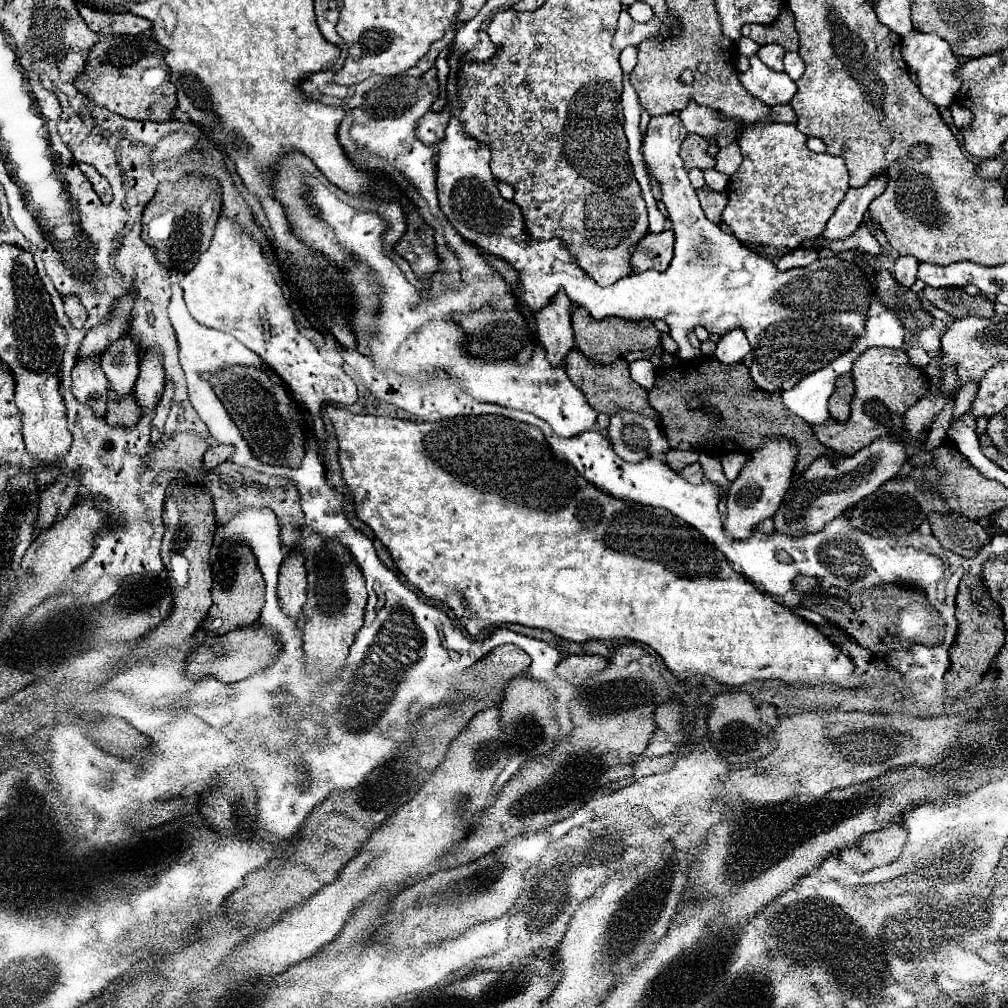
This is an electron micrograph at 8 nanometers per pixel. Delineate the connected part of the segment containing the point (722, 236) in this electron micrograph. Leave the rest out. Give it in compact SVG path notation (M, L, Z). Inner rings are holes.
M671 114L663 118L653 118L649 122L647 136L643 140L643 160L647 168L653 172L653 176L661 182L663 204L669 210L671 228L675 232L675 258L665 272L649 270L649 272L629 274L611 286L599 286L591 282L591 278L587 276L587 272L579 268L579 264L575 264L575 256L571 256L571 252L563 248L563 240L545 240L545 242L527 240L527 232L523 232L523 216L519 214L519 206L513 200L505 200L499 194L497 180L491 176L489 168L491 150L485 144L479 144L475 138L467 136L457 116L451 116L449 126L445 130L445 140L437 144L439 206L443 208L443 212L463 238L471 240L485 254L493 254L507 260L515 270L521 272L519 308L529 308L531 312L537 312L551 300L551 296L559 288L563 288L575 306L585 306L591 312L591 316L595 316L597 320L607 316L619 316L629 320L659 318L669 324L669 332L678 345L677 356L682 360L701 357L700 349L692 347L687 337L687 332L693 330L695 326L705 326L711 334L719 336L723 336L727 330L743 328L755 352L755 362L751 364L751 378L755 380L755 384L767 392L789 390L799 380L803 380L803 376L819 368L825 368L841 352L851 350L855 338L859 338L865 332L865 320L873 298L873 288L869 280L863 278L863 270L859 266L855 266L853 262L845 262L837 256L819 258L815 260L815 264L809 264L805 268L791 268L787 272L779 272L773 260L743 246L731 232L707 220L699 206L695 188L691 186L687 172L683 170L683 160L679 156L679 146L685 136L687 130L683 128L683 122L675 114Z

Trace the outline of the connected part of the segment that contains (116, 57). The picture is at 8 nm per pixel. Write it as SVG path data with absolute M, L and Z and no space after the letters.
M113 36L91 48L85 72L79 76L75 86L95 104L125 118L167 122L173 118L173 110L177 108L177 96L169 75L164 74L167 72L163 60L165 52L167 50L153 36Z

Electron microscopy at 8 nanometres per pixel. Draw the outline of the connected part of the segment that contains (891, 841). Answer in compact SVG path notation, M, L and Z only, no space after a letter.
M885 826L877 832L863 834L863 840L859 844L863 846L853 846L853 848L863 848L863 862L859 860L861 866L879 866L881 862L895 862L901 846L897 846L897 840L901 840L901 826Z

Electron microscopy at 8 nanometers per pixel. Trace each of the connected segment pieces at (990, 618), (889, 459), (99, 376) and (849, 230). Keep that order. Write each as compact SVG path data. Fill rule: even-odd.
M963 576L959 584L959 598L957 598L957 622L959 622L959 634L955 640L955 646L951 648L951 668L945 674L947 680L947 694L963 692L973 688L987 670L991 670L1005 638L1005 624L1003 624L1003 612L1001 608L991 600L987 592L987 584L977 576Z
M895 438L875 440L871 446L859 450L851 458L831 458L821 456L817 458L799 478L793 480L791 488L787 490L779 510L775 512L775 530L803 536L807 532L819 532L827 522L841 516L849 508L853 508L859 500L867 498L867 494L875 492L883 486L891 476L899 472L903 462L907 460L905 446L899 444Z
M91 356L91 360L77 360L71 378L75 398L91 406L97 416L103 416L107 400L107 378L103 378L103 370L99 368L99 356Z
M877 176L875 180L871 180L871 184L865 184L863 188L849 188L845 194L845 200L837 206L835 214L831 216L821 236L829 240L841 240L845 236L851 236L857 230L857 226L863 222L871 200L879 196L883 188L887 188L887 180Z

